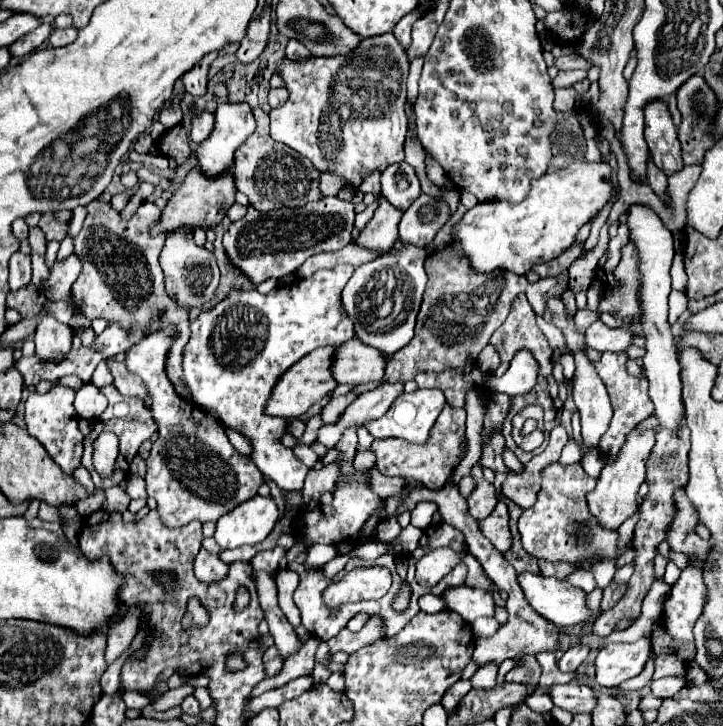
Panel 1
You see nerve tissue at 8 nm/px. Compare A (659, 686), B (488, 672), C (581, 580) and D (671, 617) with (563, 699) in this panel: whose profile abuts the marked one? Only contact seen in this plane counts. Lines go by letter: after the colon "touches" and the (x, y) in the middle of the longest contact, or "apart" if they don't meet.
A: apart
B: apart
C: apart
D: apart

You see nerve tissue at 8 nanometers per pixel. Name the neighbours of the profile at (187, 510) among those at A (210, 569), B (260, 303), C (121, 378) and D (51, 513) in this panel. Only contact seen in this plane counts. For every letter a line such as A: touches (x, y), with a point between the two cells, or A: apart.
A: apart
B: touches (256, 466)
C: touches (140, 378)
D: apart

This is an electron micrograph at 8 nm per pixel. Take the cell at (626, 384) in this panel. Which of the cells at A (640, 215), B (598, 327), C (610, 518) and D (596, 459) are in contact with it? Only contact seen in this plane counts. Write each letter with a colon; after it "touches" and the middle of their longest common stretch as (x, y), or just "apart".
A: touches (649, 394)
B: touches (613, 351)
C: touches (624, 441)
D: touches (601, 451)

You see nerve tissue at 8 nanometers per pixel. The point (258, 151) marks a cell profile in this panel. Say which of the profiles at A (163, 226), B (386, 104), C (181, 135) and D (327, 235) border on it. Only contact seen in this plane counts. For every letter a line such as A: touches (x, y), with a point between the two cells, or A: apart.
A: touches (232, 180)
B: touches (290, 147)
C: apart
D: touches (284, 207)

